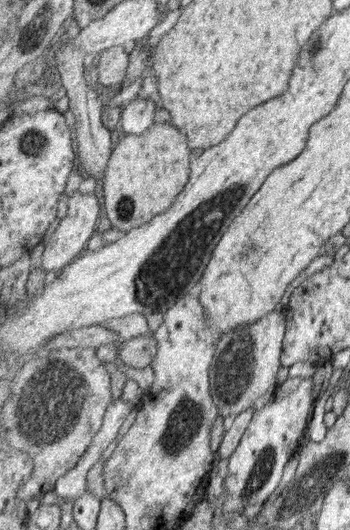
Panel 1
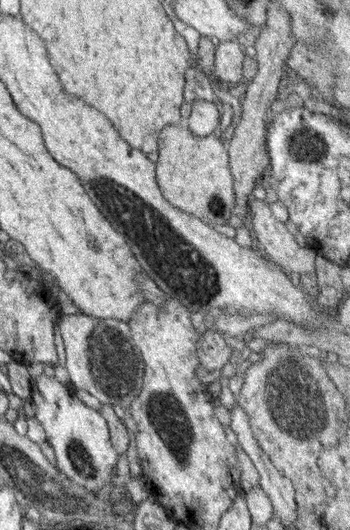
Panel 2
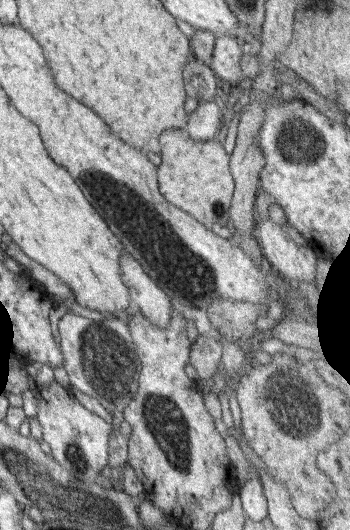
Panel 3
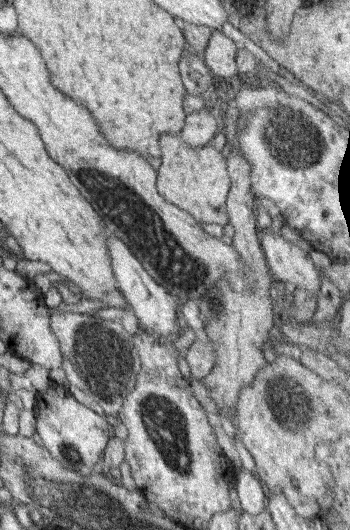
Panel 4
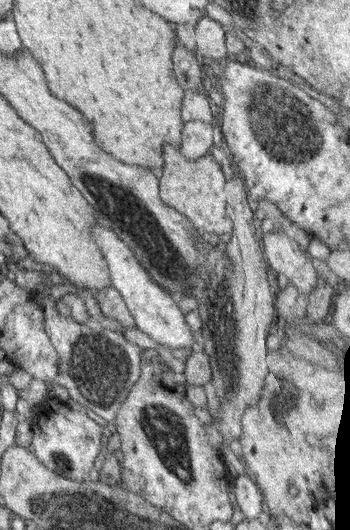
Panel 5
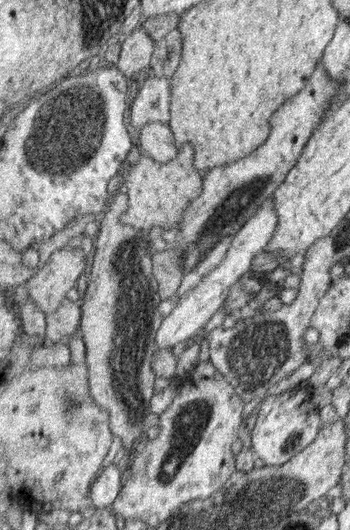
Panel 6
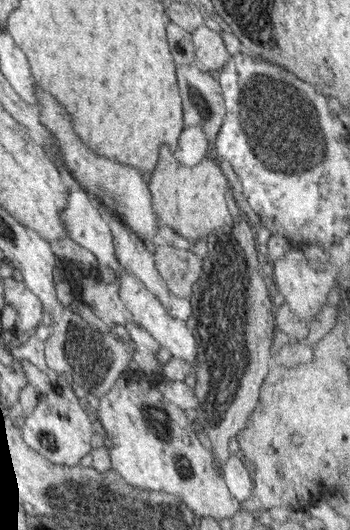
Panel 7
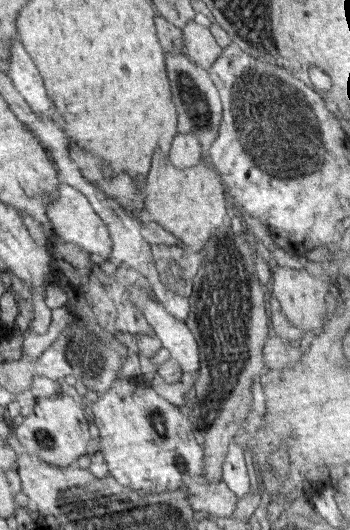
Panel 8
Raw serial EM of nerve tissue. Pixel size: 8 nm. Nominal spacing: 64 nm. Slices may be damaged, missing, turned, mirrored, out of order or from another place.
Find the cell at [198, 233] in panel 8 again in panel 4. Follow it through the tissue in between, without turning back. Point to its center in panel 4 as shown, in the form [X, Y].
[197, 180]

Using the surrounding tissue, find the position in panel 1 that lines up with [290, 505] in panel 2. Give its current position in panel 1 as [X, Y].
[60, 504]

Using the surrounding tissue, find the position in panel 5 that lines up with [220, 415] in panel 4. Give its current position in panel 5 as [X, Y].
[223, 423]

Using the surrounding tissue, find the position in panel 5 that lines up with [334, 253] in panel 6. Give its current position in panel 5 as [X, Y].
[23, 262]

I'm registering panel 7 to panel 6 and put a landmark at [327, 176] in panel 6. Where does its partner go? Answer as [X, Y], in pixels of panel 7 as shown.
[20, 174]

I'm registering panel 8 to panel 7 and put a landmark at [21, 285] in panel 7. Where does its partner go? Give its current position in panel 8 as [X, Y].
[18, 290]

